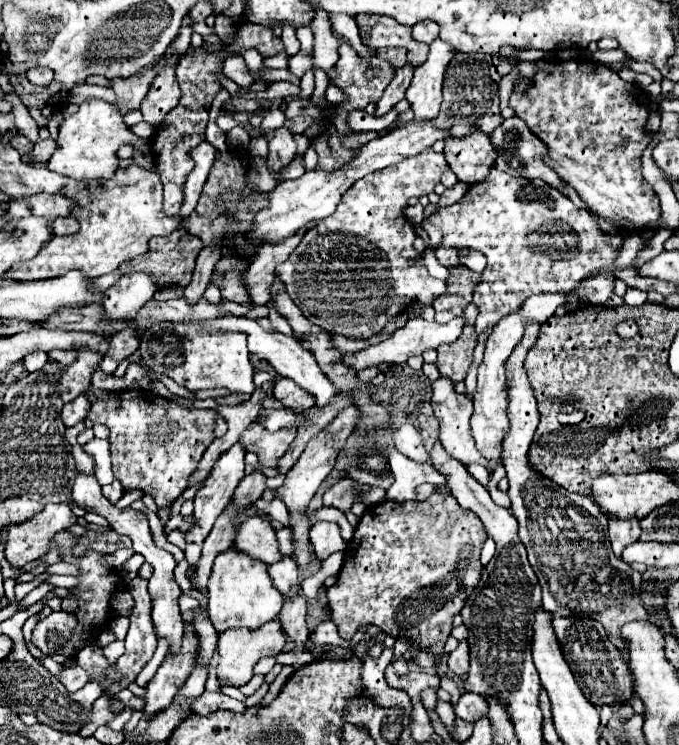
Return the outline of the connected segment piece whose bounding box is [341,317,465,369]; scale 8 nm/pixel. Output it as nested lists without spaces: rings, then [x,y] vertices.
[[[417,317],[417,319],[407,321],[407,325],[405,325],[403,329],[399,329],[399,331],[395,331],[389,339],[379,341],[379,343],[375,343],[375,345],[369,345],[369,347],[365,347],[365,349],[361,349],[361,351],[357,351],[357,353],[345,353],[341,359],[343,359],[343,363],[349,365],[351,369],[365,369],[365,367],[381,365],[381,363],[397,363],[397,365],[401,365],[401,363],[405,363],[409,357],[421,355],[421,353],[427,351],[427,349],[437,349],[439,345],[451,345],[451,343],[457,341],[457,337],[461,335],[463,325],[465,325],[463,317],[455,317],[455,319],[451,319],[451,321],[445,323],[445,325],[435,323],[435,321],[425,321],[425,319]]]

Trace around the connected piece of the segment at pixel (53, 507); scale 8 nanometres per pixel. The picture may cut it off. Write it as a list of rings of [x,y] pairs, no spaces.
[[[49,503],[41,509],[41,513],[35,513],[33,519],[10,525],[9,535],[5,533],[5,557],[11,565],[23,567],[39,557],[43,557],[47,551],[47,543],[57,531],[69,529],[75,525],[77,517],[71,511],[71,505],[65,503]]]

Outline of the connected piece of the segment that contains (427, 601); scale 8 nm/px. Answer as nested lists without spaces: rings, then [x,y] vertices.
[[[433,493],[425,501],[383,501],[367,507],[353,539],[347,543],[345,561],[337,575],[337,583],[327,589],[331,621],[337,625],[343,639],[351,639],[361,623],[377,625],[393,637],[407,637],[423,651],[433,655],[443,653],[443,643],[449,637],[453,615],[461,611],[473,585],[479,583],[483,565],[479,561],[481,545],[487,539],[479,517],[457,505],[455,497]]]

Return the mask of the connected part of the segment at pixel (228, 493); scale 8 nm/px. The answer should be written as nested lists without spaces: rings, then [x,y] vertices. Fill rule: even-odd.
[[[235,443],[229,451],[225,451],[225,453],[217,459],[217,463],[213,465],[213,469],[211,469],[211,473],[209,473],[205,485],[197,491],[197,495],[195,495],[195,499],[193,499],[193,501],[195,501],[195,513],[193,513],[193,517],[195,517],[195,527],[187,533],[187,547],[185,547],[185,557],[187,557],[189,565],[197,565],[205,537],[209,535],[209,531],[211,531],[215,519],[221,515],[221,511],[223,511],[223,509],[227,507],[227,503],[231,501],[233,491],[237,489],[241,477],[245,475],[243,457],[245,457],[245,447],[243,447],[241,443]]]

